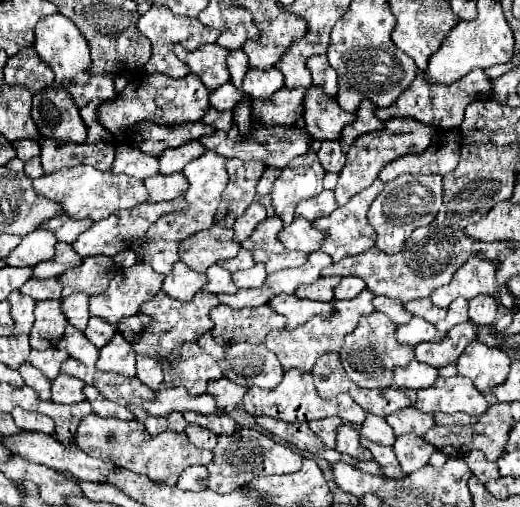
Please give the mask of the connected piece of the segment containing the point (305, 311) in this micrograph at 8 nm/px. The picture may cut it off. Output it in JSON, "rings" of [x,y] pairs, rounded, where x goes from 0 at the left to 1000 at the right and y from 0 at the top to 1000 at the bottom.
{"rings":[[[537,580],[525,592],[517,592],[517,600],[521,600],[521,607],[529,607],[529,615],[537,615],[552,627],[550,649],[554,651],[587,639],[602,623],[633,627],[644,619],[640,596],[598,596],[598,592],[583,592],[583,588],[567,584],[567,580]]]}

